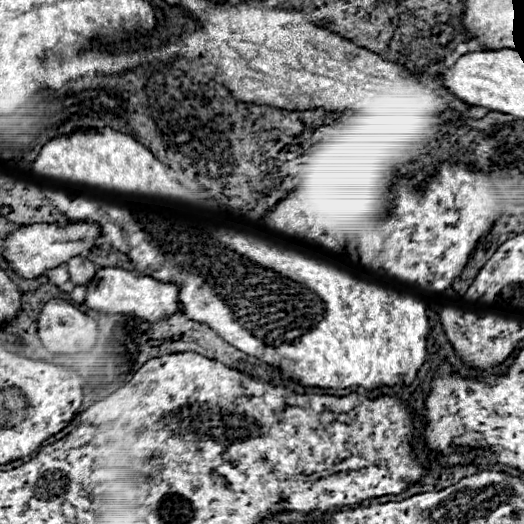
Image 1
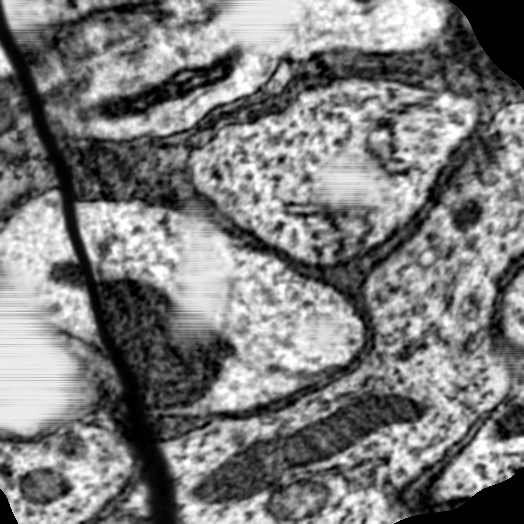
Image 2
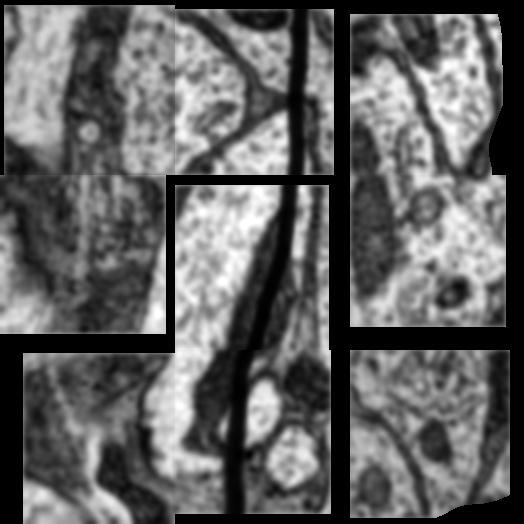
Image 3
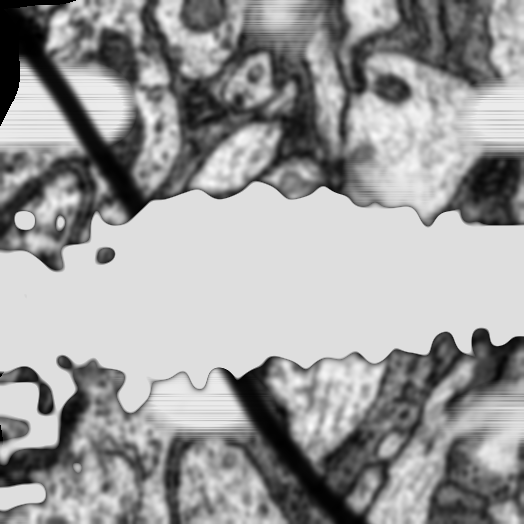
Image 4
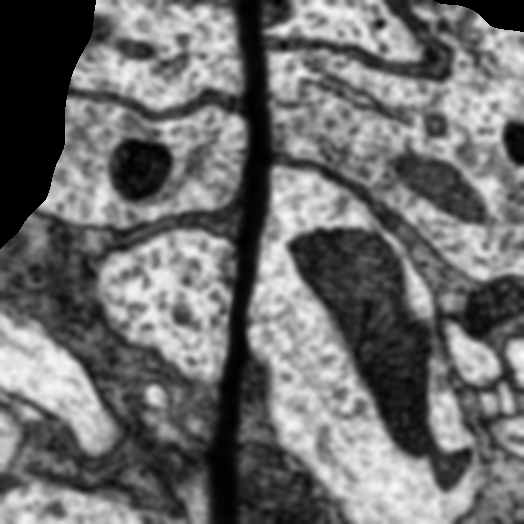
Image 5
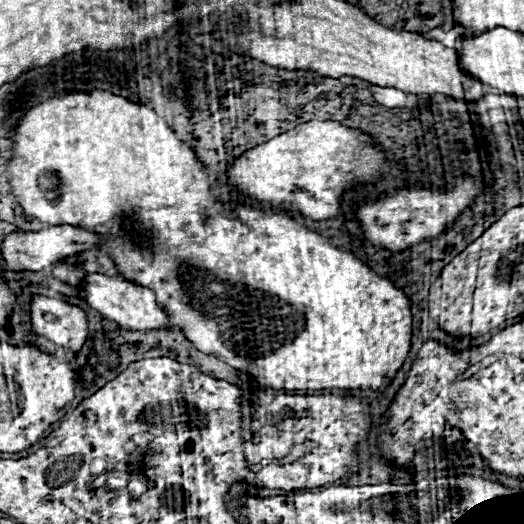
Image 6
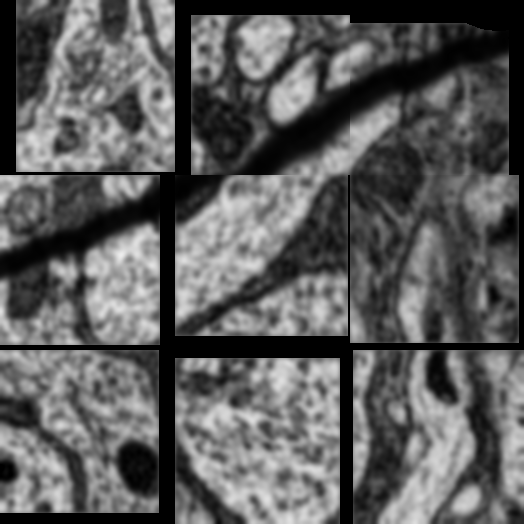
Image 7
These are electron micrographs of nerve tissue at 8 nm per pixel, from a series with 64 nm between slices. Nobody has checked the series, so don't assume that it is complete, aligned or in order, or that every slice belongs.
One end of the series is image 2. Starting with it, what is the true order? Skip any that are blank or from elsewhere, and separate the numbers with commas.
2, 7, 3, 5, 1, 6, 4

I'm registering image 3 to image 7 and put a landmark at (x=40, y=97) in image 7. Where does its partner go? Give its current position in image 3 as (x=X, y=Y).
(x=485, y=319)

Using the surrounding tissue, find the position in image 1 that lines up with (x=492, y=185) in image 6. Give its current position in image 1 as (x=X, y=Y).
(x=495, y=211)

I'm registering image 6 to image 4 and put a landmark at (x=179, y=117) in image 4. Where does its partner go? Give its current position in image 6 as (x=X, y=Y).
(x=110, y=381)

